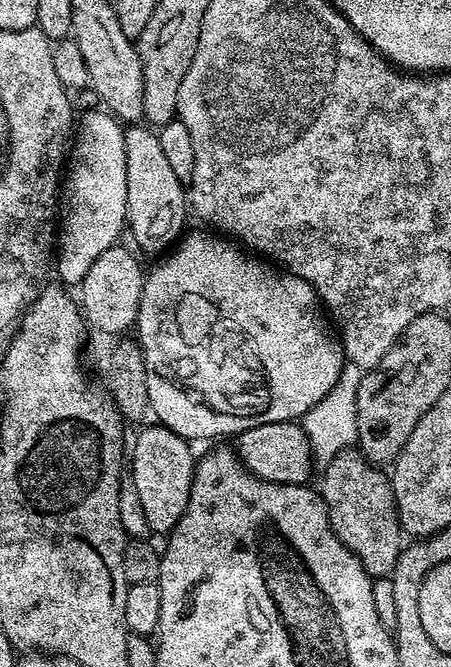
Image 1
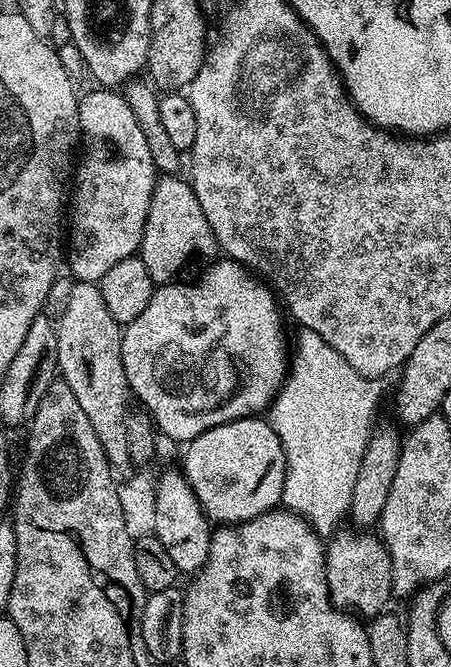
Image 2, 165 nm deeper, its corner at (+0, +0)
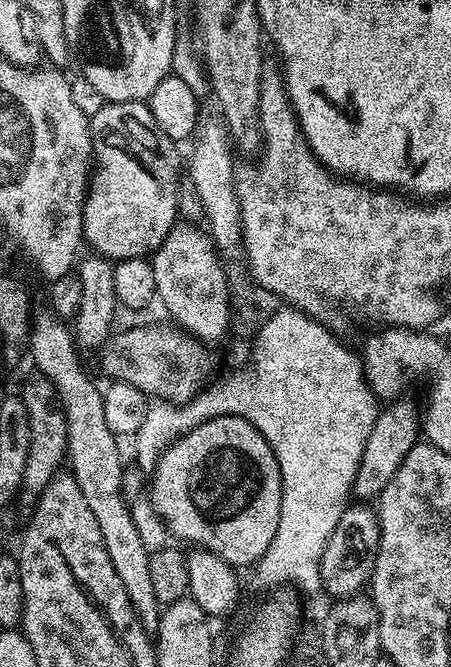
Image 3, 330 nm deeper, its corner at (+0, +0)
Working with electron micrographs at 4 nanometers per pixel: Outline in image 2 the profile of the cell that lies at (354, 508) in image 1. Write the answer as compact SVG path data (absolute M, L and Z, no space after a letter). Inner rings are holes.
M340 530L327 541L324 553L324 569L326 570L326 582L328 593L332 599L332 605L349 614L355 614L360 618L371 618L380 615L389 607L388 599L393 599L392 590L392 559L388 553L388 547L384 545L379 535L368 530Z

